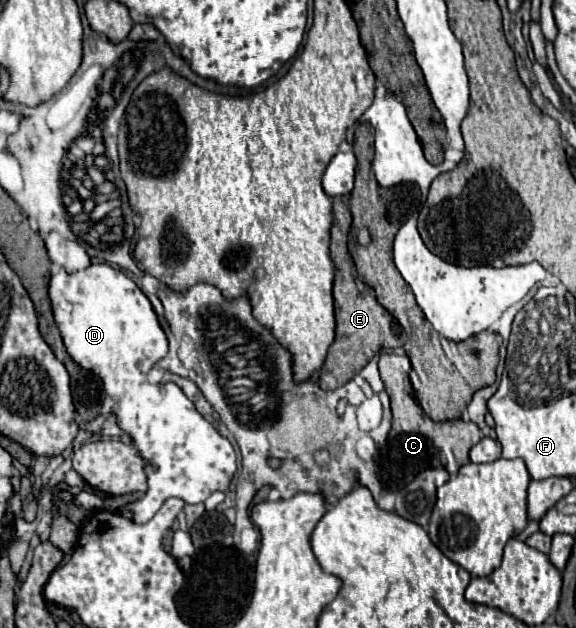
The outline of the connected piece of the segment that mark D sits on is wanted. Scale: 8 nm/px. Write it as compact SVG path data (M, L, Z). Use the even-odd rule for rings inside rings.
M92 263L78 273L64 269L52 273L50 301L70 357L104 381L106 393L114 399L118 425L134 439L140 455L158 467L158 471L146 467L150 489L148 495L130 505L134 521L150 521L168 497L204 503L214 491L226 493L236 473L232 443L196 411L194 403L176 384L171 382L171 388L160 394L160 387L146 381L148 371L166 357L168 341L140 287L108 263Z

